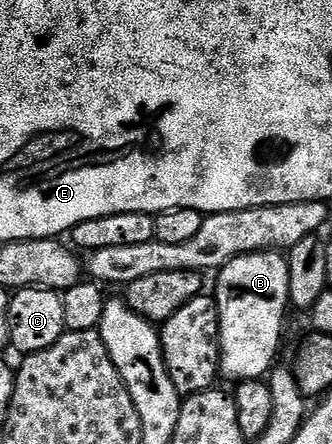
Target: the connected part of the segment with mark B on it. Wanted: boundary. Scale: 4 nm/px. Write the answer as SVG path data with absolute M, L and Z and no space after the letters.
M281 252L246 253L232 259L217 270L218 293L218 340L222 347L220 373L223 378L241 383L265 378L275 368L274 356L278 353L278 344L282 341L282 320L290 305L290 263Z

